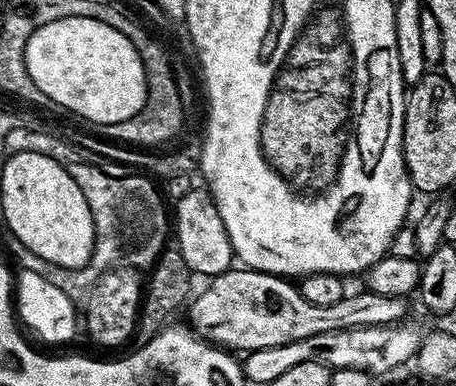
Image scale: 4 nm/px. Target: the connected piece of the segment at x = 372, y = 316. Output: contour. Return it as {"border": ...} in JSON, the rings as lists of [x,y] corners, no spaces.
{"border":[[[231,269],[223,275],[213,276],[207,282],[210,284],[199,295],[197,292],[193,296],[188,320],[195,335],[201,335],[206,342],[234,353],[288,345],[292,341],[304,341],[333,331],[391,326],[407,318],[407,300],[400,296],[381,296],[380,293],[361,289],[355,295],[353,292],[336,301],[336,305],[312,305],[312,301],[304,301],[289,278],[269,275],[267,271],[238,270],[242,271]]]}

